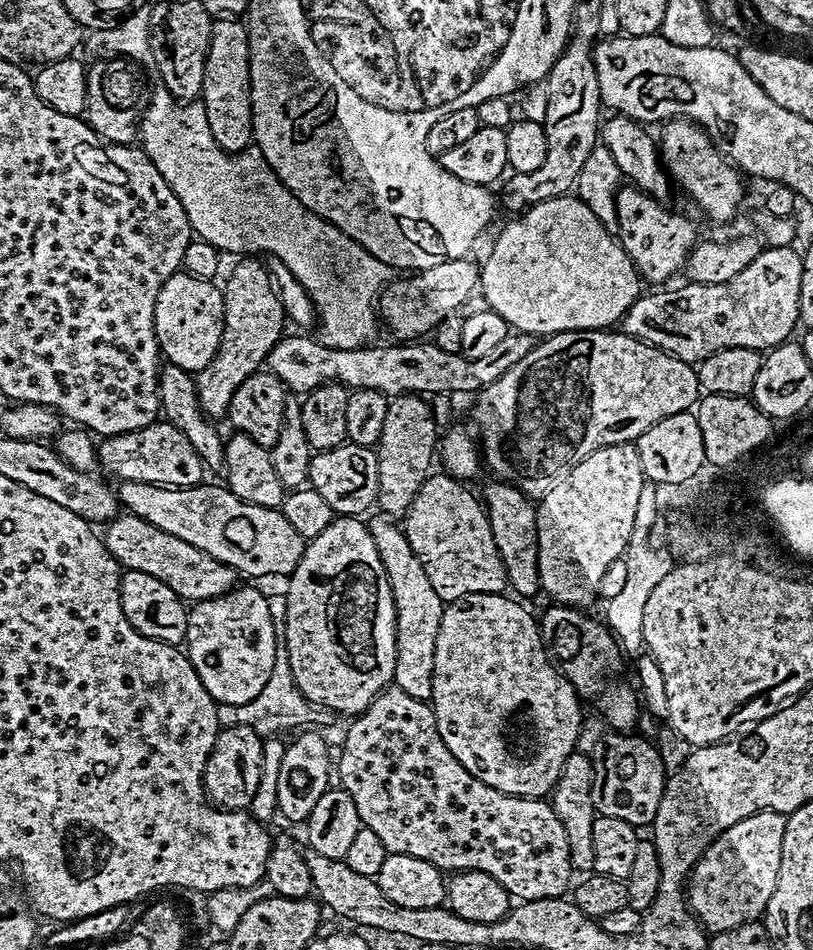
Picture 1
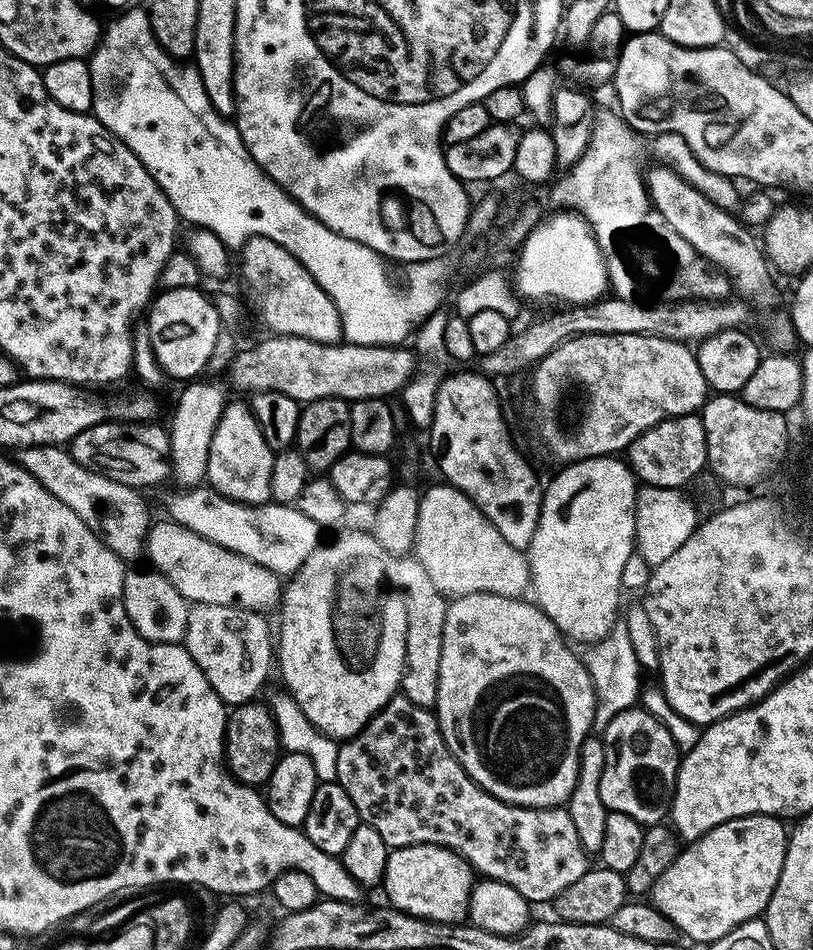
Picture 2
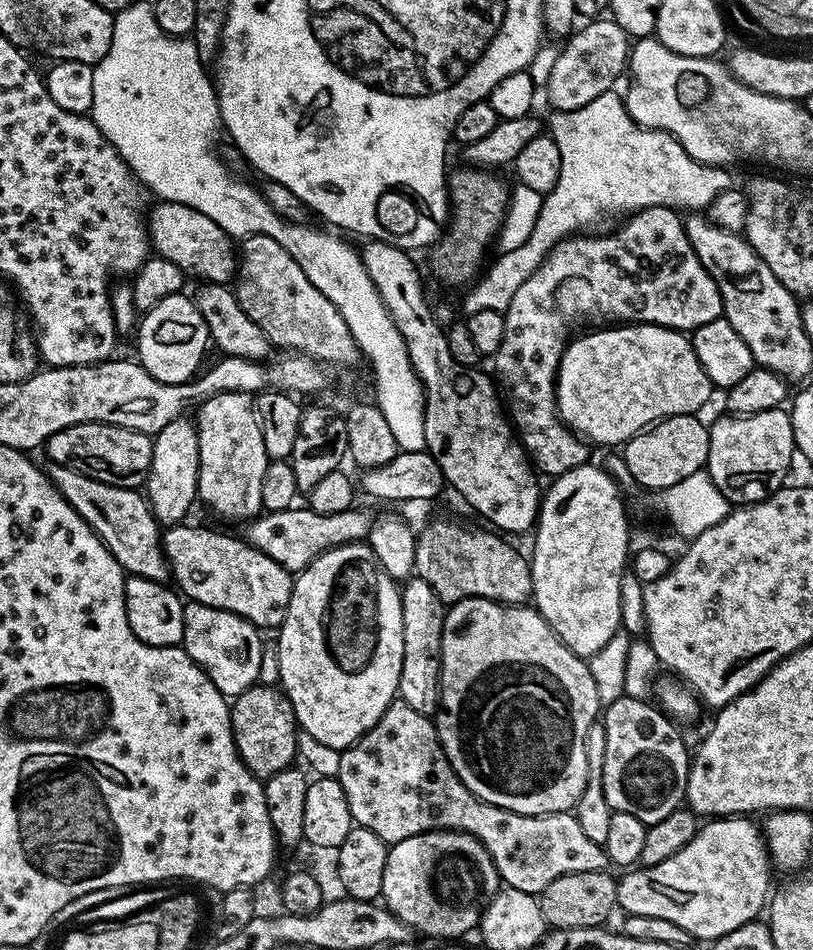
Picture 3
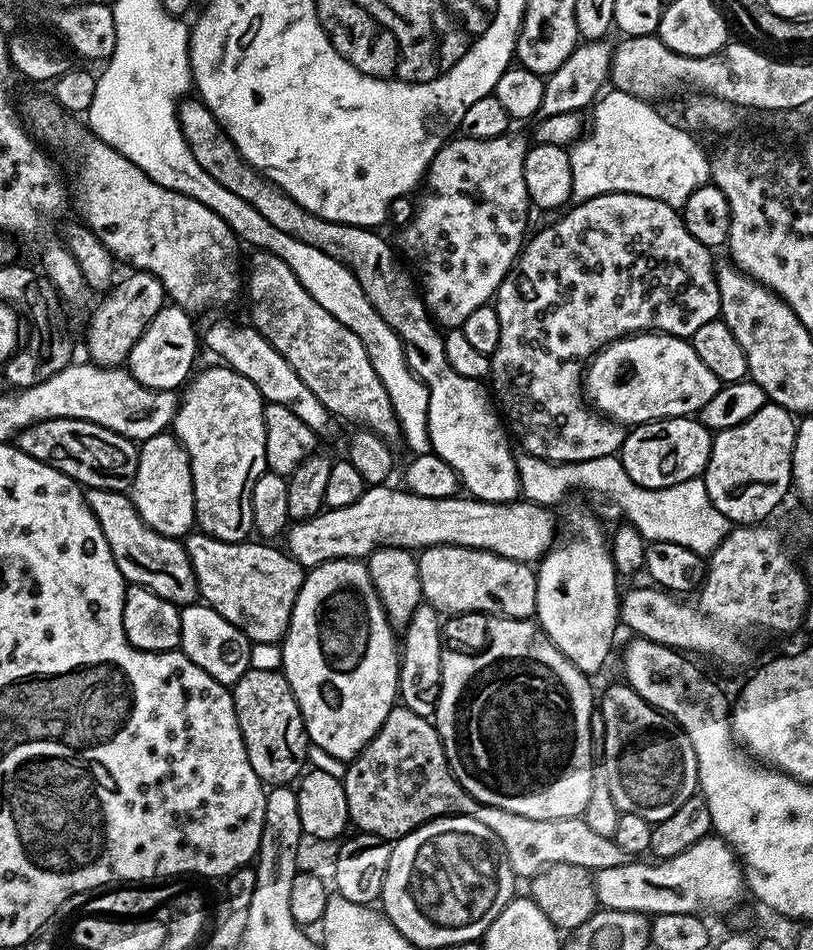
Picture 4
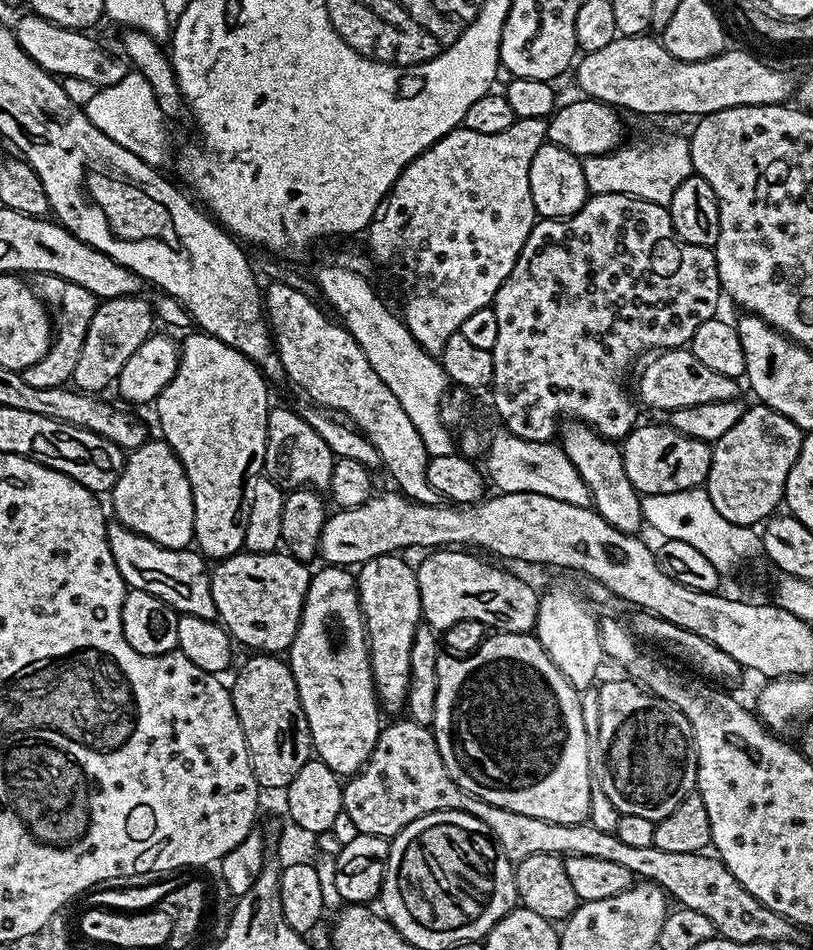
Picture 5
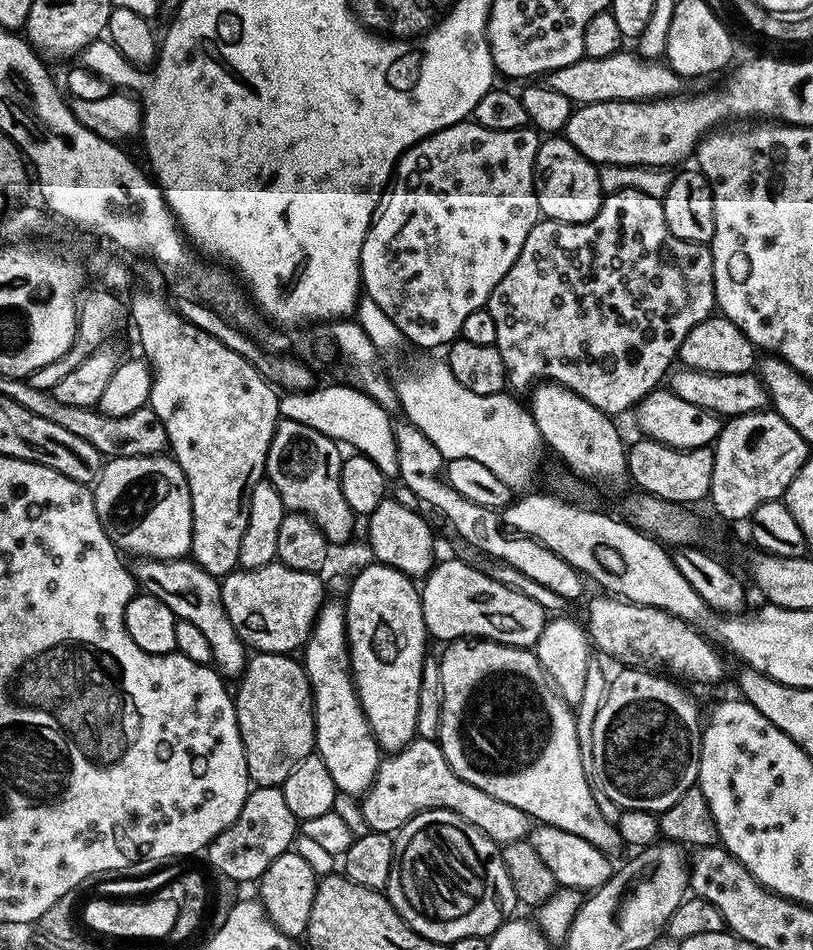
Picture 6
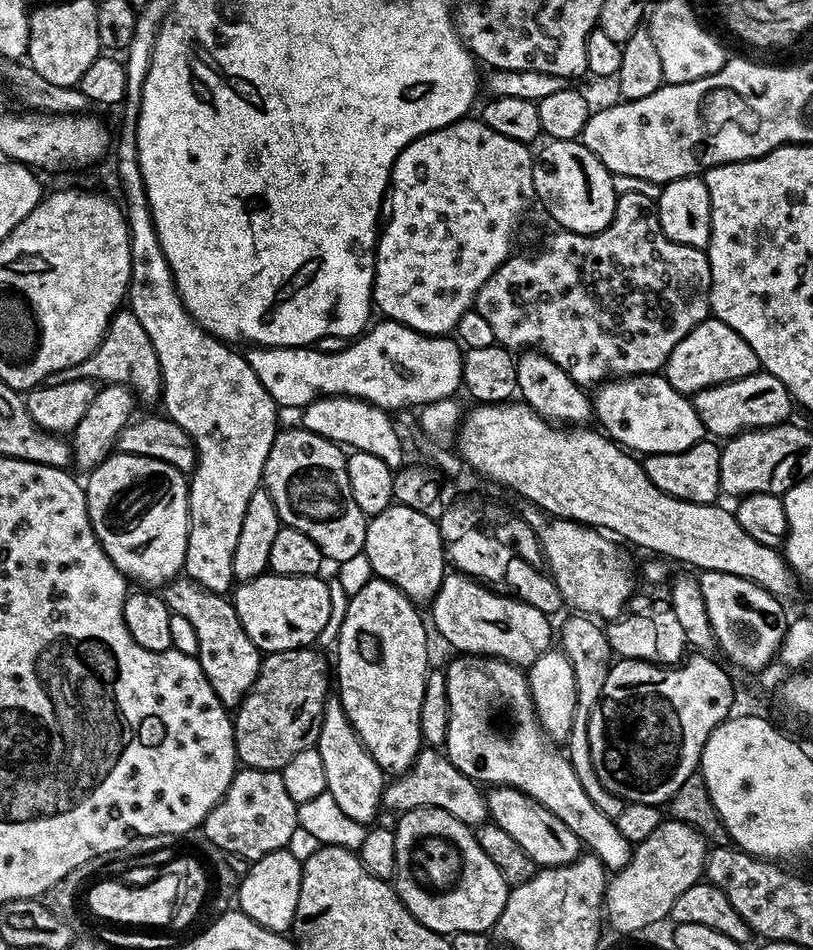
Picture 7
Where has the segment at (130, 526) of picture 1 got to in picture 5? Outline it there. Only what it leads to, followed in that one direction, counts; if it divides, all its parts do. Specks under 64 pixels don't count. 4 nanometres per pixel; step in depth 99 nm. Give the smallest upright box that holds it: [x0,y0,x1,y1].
[211,550,313,654]

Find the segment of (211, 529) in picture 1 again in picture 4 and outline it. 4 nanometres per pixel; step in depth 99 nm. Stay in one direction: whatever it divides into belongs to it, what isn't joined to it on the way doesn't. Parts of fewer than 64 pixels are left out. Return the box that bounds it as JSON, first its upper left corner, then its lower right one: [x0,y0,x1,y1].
[286,486,558,570]

